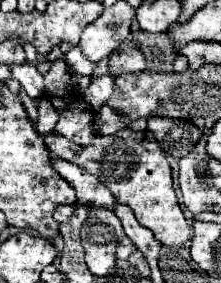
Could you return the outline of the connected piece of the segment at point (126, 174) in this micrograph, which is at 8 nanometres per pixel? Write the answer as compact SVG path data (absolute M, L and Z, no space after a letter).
M55 131L49 133L45 139L45 145L49 151L53 151L57 157L71 161L95 177L99 177L113 197L119 203L125 203L133 209L137 221L151 229L155 239L159 239L161 245L169 247L181 247L185 241L191 239L191 227L177 203L173 179L171 179L171 167L157 145L153 137L103 137L95 135L95 141L91 145L75 145L67 141L65 137L59 137Z

